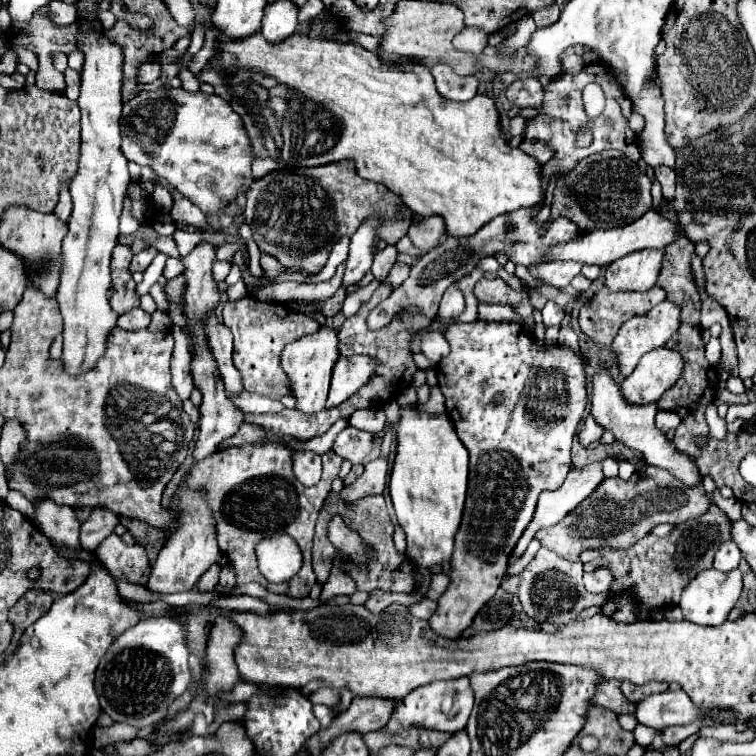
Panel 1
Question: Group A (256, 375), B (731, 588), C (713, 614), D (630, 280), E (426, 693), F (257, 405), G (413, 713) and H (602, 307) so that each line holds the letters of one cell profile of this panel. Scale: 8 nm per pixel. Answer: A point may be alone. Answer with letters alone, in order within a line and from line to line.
A
B C
D
E G
F
H

